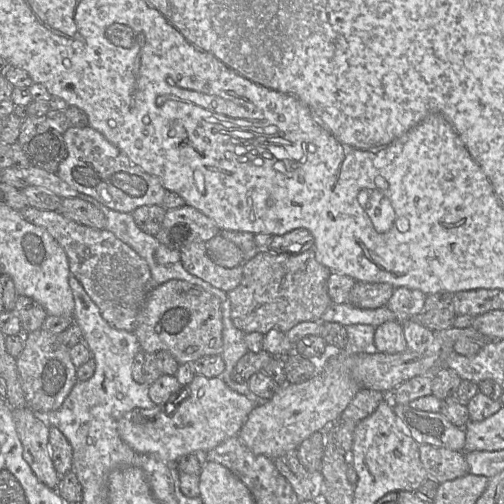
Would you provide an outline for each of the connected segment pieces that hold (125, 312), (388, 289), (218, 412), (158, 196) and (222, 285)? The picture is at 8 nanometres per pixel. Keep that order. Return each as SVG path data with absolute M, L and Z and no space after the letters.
M28 206L19 212L26 221L45 228L61 245L69 260L70 273L97 305L103 319L118 330L134 332L137 315L152 289L147 262L108 230L79 224L57 211Z
M356 282L347 303L362 309L380 308L388 303L394 290L388 283Z
M197 374L187 386L183 386L177 399L164 406L136 408L127 412L118 422L122 441L138 453L177 463L184 455L208 452L223 441L237 436L248 415L262 401L232 390L221 377L208 378Z
M71 126L64 133L64 141L67 156L60 163L56 174L78 192L95 198L112 210L124 213L132 213L145 205L162 204L169 190L164 188L157 177L142 170L94 128Z
M193 242L180 249L183 267L212 286L229 292L235 289L243 276L243 265L234 268L216 264L208 255L206 243Z

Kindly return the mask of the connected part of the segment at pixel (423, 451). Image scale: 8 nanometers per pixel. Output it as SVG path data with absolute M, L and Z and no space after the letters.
M429 444L419 445L419 454L429 478L439 484L469 473L464 451L453 451Z

